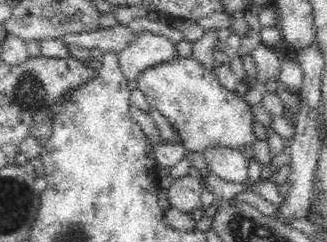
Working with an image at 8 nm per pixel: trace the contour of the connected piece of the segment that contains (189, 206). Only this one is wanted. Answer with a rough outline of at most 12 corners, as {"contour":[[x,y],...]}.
{"contour":[[191,175],[173,180],[169,207],[191,214],[202,206],[202,183]]}

